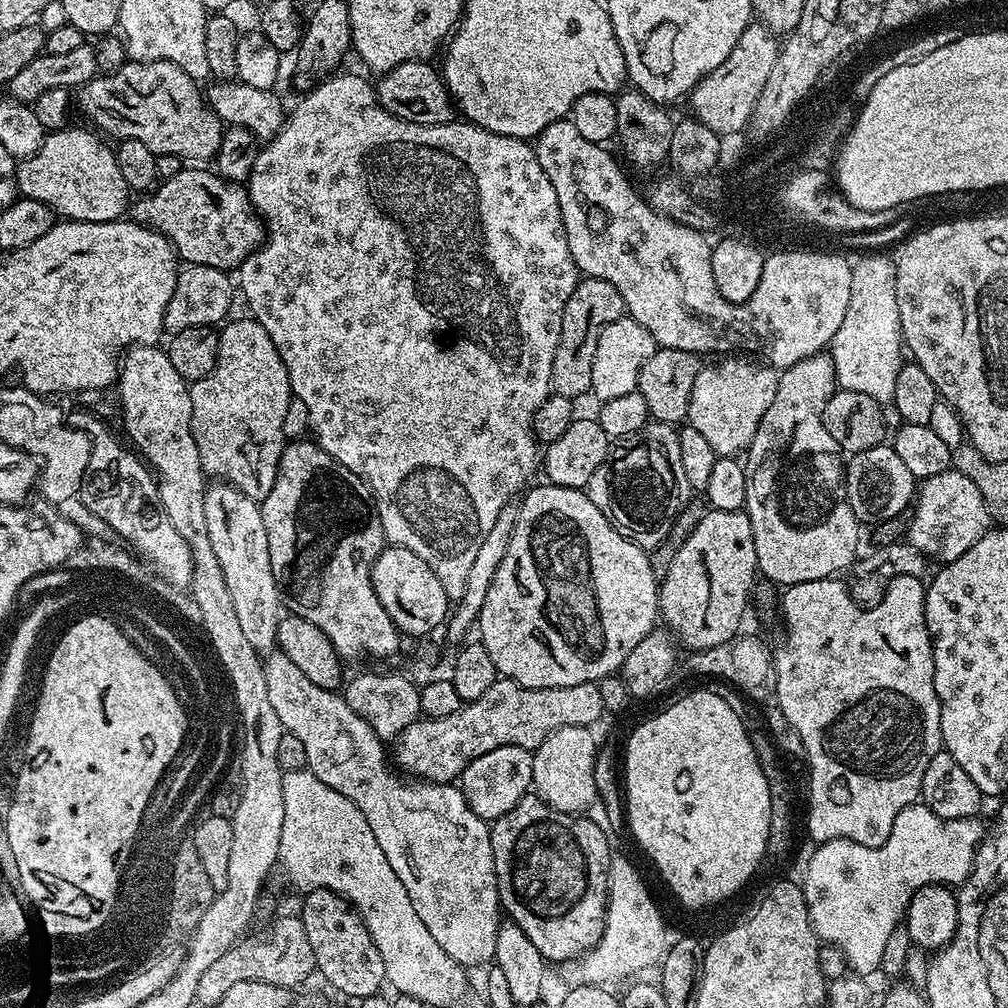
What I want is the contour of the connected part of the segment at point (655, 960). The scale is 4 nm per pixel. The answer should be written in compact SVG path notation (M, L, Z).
M613 855L608 865L608 908L604 912L602 938L583 956L567 961L567 983L612 986L615 980L639 977L636 975L651 964L652 967L659 965L665 951L664 920L643 878L626 857Z

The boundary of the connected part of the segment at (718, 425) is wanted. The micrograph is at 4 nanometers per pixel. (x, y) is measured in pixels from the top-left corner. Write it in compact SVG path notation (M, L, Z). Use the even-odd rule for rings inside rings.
M720 358L717 359L720 360L717 364L705 363L701 367L690 394L687 423L698 430L698 434L702 434L706 442L710 442L717 457L736 458L751 444L762 422L762 414L770 410L770 402L774 402L780 377L777 369L767 363L755 364L756 360L752 358L730 359L734 358Z

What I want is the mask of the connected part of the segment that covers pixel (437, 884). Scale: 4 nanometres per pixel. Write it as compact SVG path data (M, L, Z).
M278 650L267 653L264 660L266 687L270 690L270 702L282 722L284 731L292 732L306 746L307 771L313 772L319 780L326 782L330 790L338 790L370 822L378 846L386 854L386 862L398 874L418 918L430 930L434 942L442 946L450 958L465 966L471 964L487 965L494 957L494 938L502 919L500 892L496 889L496 871L492 857L492 834L489 821L483 820L466 802L463 791L455 783L430 784L427 782L408 782L403 784L394 773L388 772L390 756L384 753L385 741L377 736L373 728L364 721L335 691L314 686L286 654Z

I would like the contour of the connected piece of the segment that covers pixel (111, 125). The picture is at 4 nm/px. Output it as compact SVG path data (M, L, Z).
M148 60L144 63L126 62L117 72L100 74L79 89L80 108L97 124L101 133L117 136L117 141L137 139L157 156L174 154L185 162L208 162L220 149L222 121L208 104L201 85L172 61Z

